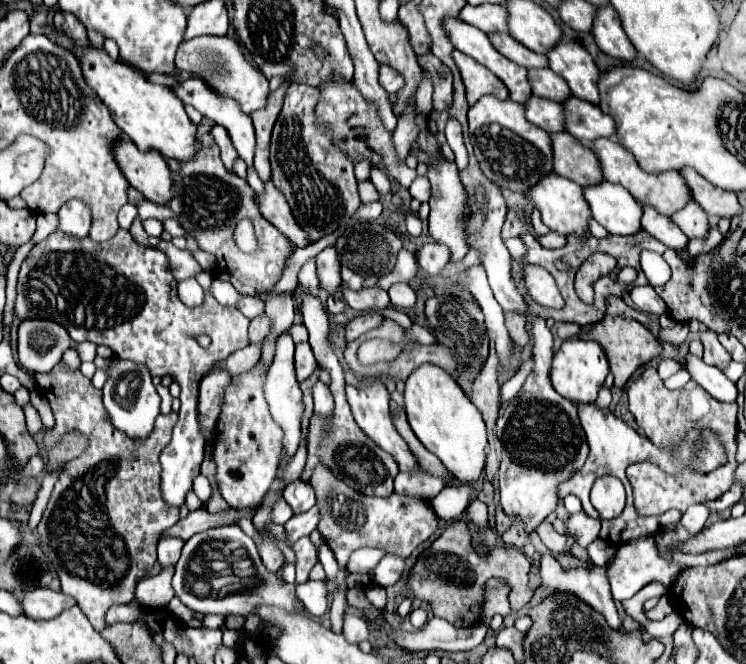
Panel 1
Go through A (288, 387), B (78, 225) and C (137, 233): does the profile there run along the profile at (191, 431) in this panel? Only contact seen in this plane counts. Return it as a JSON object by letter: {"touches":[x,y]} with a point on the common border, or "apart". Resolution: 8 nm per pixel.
{"A":"apart","B":{"touches":[72,235]},"C":{"touches":[140,243]}}

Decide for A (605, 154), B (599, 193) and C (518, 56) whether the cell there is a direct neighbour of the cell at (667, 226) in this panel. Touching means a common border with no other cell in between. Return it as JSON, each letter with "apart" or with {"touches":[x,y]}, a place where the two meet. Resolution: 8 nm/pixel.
{"A":{"touches":[657,211]},"B":{"touches":[641,218]},"C":"apart"}

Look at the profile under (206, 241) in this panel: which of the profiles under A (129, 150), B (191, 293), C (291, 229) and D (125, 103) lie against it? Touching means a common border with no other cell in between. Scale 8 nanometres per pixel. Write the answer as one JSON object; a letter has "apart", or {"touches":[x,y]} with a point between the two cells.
{"A":{"touches":[172,188]},"B":"apart","C":{"touches":[273,224]},"D":{"touches":[196,155]}}

